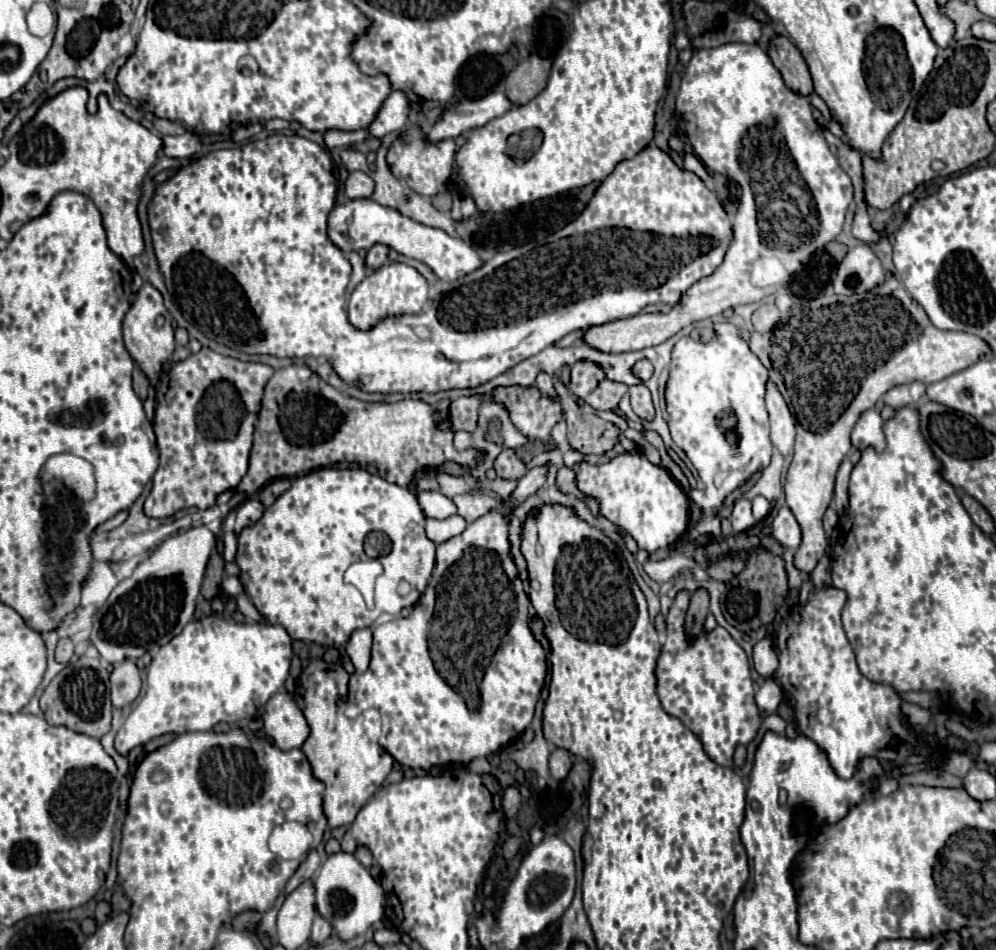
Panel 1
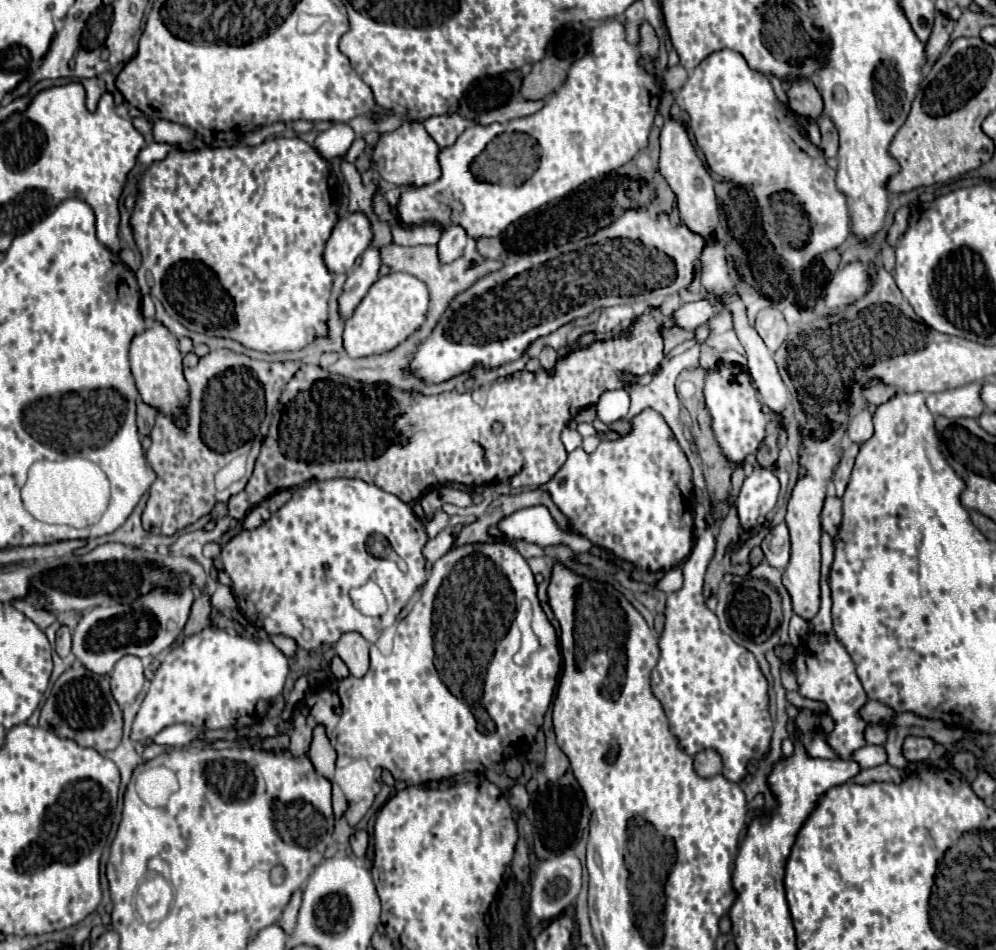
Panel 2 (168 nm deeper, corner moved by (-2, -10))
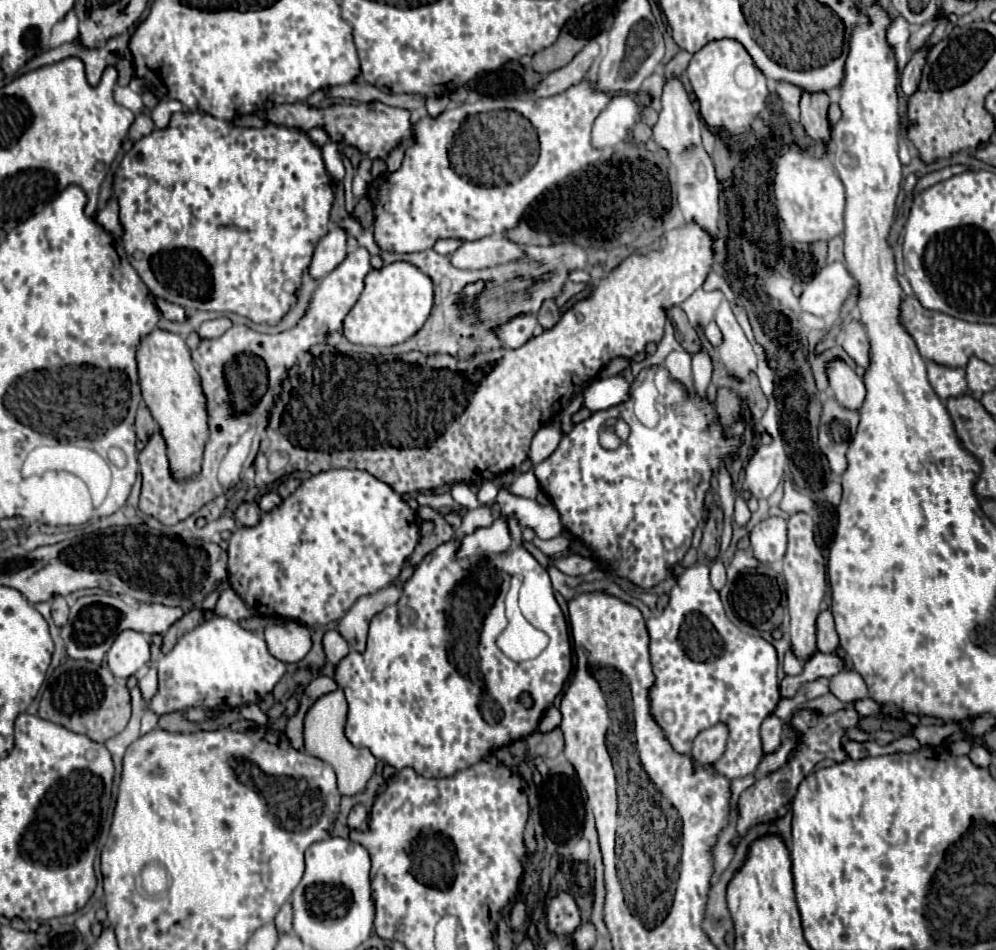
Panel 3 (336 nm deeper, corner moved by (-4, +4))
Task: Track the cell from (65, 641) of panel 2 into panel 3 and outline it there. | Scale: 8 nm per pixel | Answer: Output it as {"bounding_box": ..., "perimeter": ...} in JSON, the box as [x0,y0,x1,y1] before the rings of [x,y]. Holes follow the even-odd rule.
{"bounding_box":[51,598,69,628],"perimeter":[[[55,598],[51,600],[51,614],[53,622],[57,628],[63,628],[67,624],[67,614],[69,614],[69,604],[65,598]]]}

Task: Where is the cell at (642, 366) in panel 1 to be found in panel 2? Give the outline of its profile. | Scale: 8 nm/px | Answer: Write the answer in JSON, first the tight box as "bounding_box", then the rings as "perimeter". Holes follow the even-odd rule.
{"bounding_box":[229,308,663,520],"perimeter":[[[645,308],[643,314],[631,324],[629,330],[625,330],[623,334],[615,336],[615,338],[609,338],[609,340],[595,340],[593,344],[589,344],[587,348],[581,348],[581,350],[573,350],[569,352],[567,356],[563,358],[557,358],[557,364],[553,368],[553,372],[545,372],[545,370],[539,370],[537,374],[533,372],[527,372],[527,370],[521,370],[521,372],[513,372],[513,376],[501,376],[489,384],[483,384],[481,388],[475,388],[475,390],[467,390],[467,392],[441,392],[441,394],[435,394],[435,396],[423,396],[423,394],[417,394],[417,392],[405,392],[405,390],[399,390],[399,388],[391,388],[387,384],[381,382],[381,386],[369,386],[369,384],[361,384],[361,382],[355,382],[355,380],[347,380],[345,376],[341,374],[329,374],[327,370],[323,370],[321,366],[317,364],[303,364],[295,376],[287,382],[285,390],[283,390],[283,396],[281,396],[281,404],[283,408],[275,414],[271,426],[269,426],[269,434],[261,446],[261,454],[257,458],[257,464],[255,464],[255,470],[245,486],[245,490],[241,490],[239,494],[231,496],[229,500],[229,516],[235,518],[235,520],[243,520],[245,514],[261,504],[265,498],[269,498],[273,492],[277,490],[285,490],[285,488],[295,488],[295,486],[301,486],[305,482],[309,482],[311,478],[315,480],[331,480],[331,478],[359,478],[359,480],[365,480],[369,484],[375,484],[379,488],[383,488],[385,492],[389,494],[395,494],[399,500],[403,502],[415,502],[419,500],[431,486],[435,484],[445,484],[445,482],[459,482],[459,484],[465,484],[465,486],[481,486],[481,484],[489,484],[489,482],[507,482],[511,480],[515,474],[521,472],[523,464],[527,460],[535,460],[535,462],[543,462],[543,470],[549,466],[549,472],[557,472],[563,464],[565,464],[565,458],[567,458],[567,452],[559,440],[563,428],[567,428],[569,420],[583,408],[587,406],[593,406],[599,396],[605,392],[605,390],[615,390],[615,388],[621,388],[619,384],[619,374],[623,370],[631,370],[635,376],[643,376],[651,370],[655,370],[661,362],[663,362],[663,336],[661,336],[661,320],[653,314],[655,308]],[[499,422],[503,426],[503,430],[499,434],[493,432],[493,424]]]}

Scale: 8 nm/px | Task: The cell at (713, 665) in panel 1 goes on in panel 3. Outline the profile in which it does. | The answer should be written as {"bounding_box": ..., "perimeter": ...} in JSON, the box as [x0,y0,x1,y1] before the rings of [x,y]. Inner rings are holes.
{"bounding_box":[647,558,781,778],"perimeter":[[[703,558],[697,560],[697,564],[685,568],[685,572],[677,578],[675,586],[669,592],[667,608],[661,612],[661,616],[647,620],[647,630],[651,638],[649,650],[655,674],[655,686],[651,690],[651,712],[655,714],[659,726],[663,726],[671,746],[675,746],[675,750],[679,750],[681,754],[691,754],[691,744],[701,730],[715,724],[727,724],[727,750],[723,758],[711,766],[711,770],[725,774],[727,778],[753,774],[763,760],[759,726],[767,716],[773,714],[781,700],[775,648],[761,636],[743,634],[725,616],[719,592],[713,590],[709,582],[709,564]]]}

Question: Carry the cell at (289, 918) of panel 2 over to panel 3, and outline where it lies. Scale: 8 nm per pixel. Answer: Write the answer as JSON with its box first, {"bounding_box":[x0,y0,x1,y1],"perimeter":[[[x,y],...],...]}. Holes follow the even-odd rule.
{"bounding_box":[275,904,293,934],"perimeter":[[[283,904],[277,918],[275,918],[275,924],[279,928],[279,932],[287,932],[291,934],[293,932],[293,906],[291,904]]]}

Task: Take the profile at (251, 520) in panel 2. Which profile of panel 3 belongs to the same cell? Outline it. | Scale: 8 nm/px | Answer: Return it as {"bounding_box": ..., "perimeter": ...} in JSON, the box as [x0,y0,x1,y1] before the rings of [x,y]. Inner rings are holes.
{"bounding_box":[259,490,281,512],"perimeter":[[[271,490],[271,492],[267,492],[267,494],[261,496],[259,508],[261,508],[261,512],[269,512],[269,510],[275,508],[279,502],[281,502],[281,496],[279,496],[275,490]]]}

